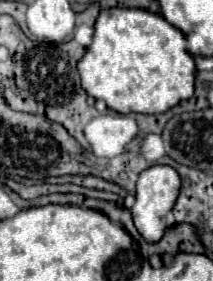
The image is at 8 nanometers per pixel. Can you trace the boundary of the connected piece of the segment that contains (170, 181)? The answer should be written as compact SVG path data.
M154 165L140 175L136 185L136 203L132 207L132 217L134 217L136 229L148 243L158 243L166 233L168 229L166 215L172 211L178 195L180 195L180 175L172 167Z

